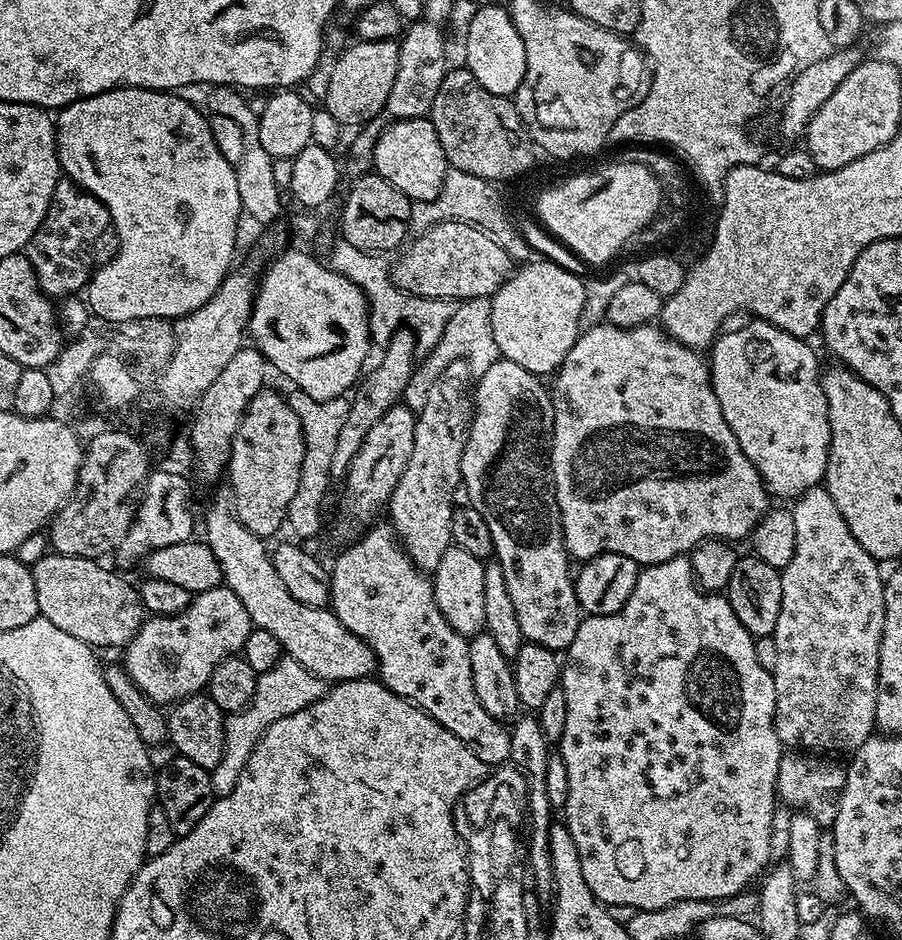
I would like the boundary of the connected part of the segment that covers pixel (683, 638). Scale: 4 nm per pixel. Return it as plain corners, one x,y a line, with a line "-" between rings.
687,555
675,556
661,564
649,564
641,567
638,582
634,584
634,594
630,594
630,598
626,600
626,606
622,606
622,610
605,616
585,615
581,619
578,634
574,634
574,642
570,642
566,655
563,657
558,686
566,694
566,730
560,741
558,741
558,754
562,758
562,762
566,762
566,774
570,777
570,790
566,796
566,806
562,809
562,820
570,830
570,838
574,838
574,846
578,846
578,858
582,858
582,874
586,878
586,886
590,886
590,890
600,899
601,904
605,906
610,904
634,906
638,912
645,912
646,910
658,910
670,906
674,902
686,902
687,900
719,902
727,900
730,896
741,895
747,889
744,887
757,875
756,880
769,867
770,861
768,862
768,859
772,856
772,819
775,818
776,806
778,807
776,783
778,782
779,762
782,757
782,745
776,733
776,687
774,686
774,678
771,672
767,672
758,663
755,639
748,633
746,626
742,626
742,622
738,622
738,614
734,614
727,595
705,592
696,583
696,578
692,573
692,562

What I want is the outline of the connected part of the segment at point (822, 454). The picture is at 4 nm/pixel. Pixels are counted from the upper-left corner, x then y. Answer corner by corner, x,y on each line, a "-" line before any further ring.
754,318
747,321
740,329
733,332
724,330
717,335
710,356
710,375
712,389
722,406
722,418
734,430
742,454
754,462
758,474
773,497
802,496
806,490
821,483
826,474
830,444
830,424
828,423
828,400
820,391
822,379
821,365
812,364
812,352
804,348
805,341
790,338
774,326
769,320
758,321

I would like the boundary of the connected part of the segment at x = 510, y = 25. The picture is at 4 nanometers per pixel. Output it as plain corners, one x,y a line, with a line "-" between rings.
488,4
473,14
468,33
464,36
464,60
468,72
474,74
474,78
478,78
479,84
485,90
490,90
490,94
515,97
526,74
526,46
522,46
522,38
518,35
512,13
507,7

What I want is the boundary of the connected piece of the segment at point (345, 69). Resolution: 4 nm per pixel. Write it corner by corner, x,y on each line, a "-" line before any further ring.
357,39
355,43
333,62
328,72
324,108
340,124
363,126
384,111
386,97
394,87
394,74
398,74
400,45
396,40

